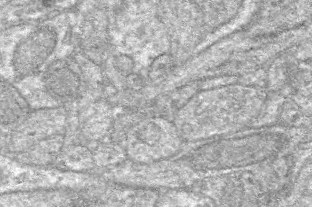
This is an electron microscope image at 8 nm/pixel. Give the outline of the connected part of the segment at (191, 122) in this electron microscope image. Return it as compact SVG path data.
M240 84L199 91L177 111L172 123L183 142L236 133L249 127L249 124L260 113L267 97L266 89Z

